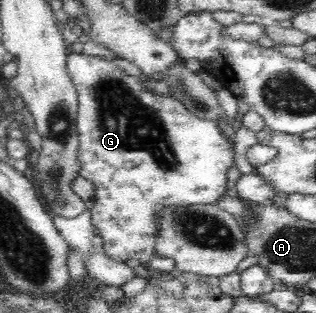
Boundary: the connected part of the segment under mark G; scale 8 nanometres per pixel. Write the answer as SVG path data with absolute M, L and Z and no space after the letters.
M69 50L65 57L65 66L71 77L71 82L77 89L78 96L77 130L80 140L79 159L83 166L83 171L80 175L90 181L95 189L93 198L96 199L96 203L89 209L91 222L94 224L94 227L96 227L98 235L103 239L103 251L106 252L106 254L119 262L131 263L135 266L139 264L147 267L155 250L156 227L154 223L154 213L158 211L156 207L160 207L160 205L185 206L190 204L214 204L217 197L227 192L226 175L228 175L230 167L232 167L235 162L236 144L232 144L232 140L228 139L228 137L222 133L222 129L220 129L216 122L196 117L168 94L158 94L148 91L136 76L126 74L124 70L105 58L96 55L85 55L83 52L74 53Z

